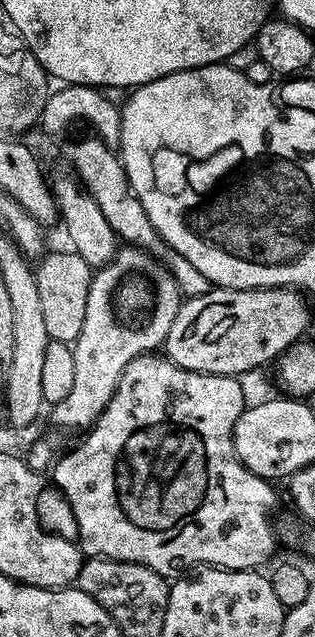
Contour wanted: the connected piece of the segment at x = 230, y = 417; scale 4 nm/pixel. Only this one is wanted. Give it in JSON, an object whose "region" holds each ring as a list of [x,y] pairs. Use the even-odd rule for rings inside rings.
{"region":[[[147,353],[128,361],[128,369],[124,369],[120,385],[116,385],[116,393],[112,393],[112,401],[108,401],[94,426],[85,432],[86,440],[75,451],[70,451],[67,455],[65,452],[52,467],[54,483],[62,490],[62,495],[70,506],[70,515],[78,526],[76,542],[83,556],[139,563],[167,577],[197,568],[199,565],[224,567],[227,571],[249,571],[261,568],[261,563],[269,561],[270,554],[274,551],[274,543],[276,547],[276,527],[272,519],[270,523],[270,514],[274,511],[275,484],[252,473],[238,460],[234,448],[234,426],[248,406],[246,395],[238,383],[241,382],[233,375],[209,375],[189,371],[176,365],[162,353]]]}

